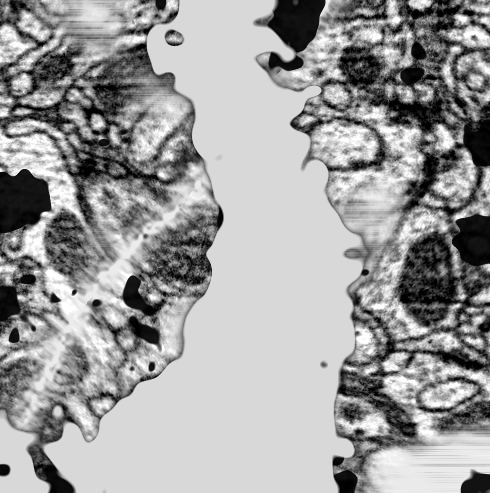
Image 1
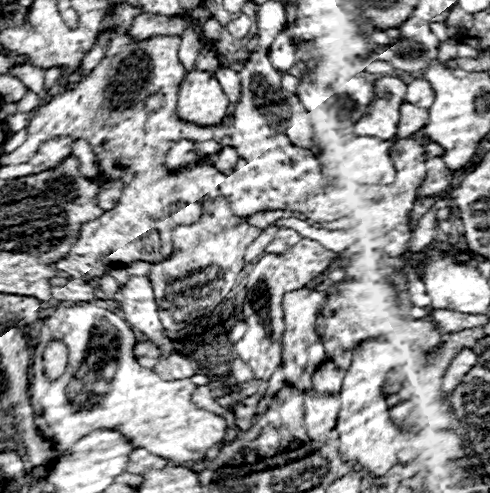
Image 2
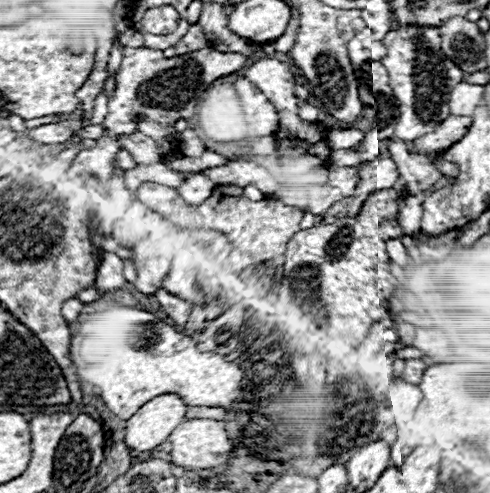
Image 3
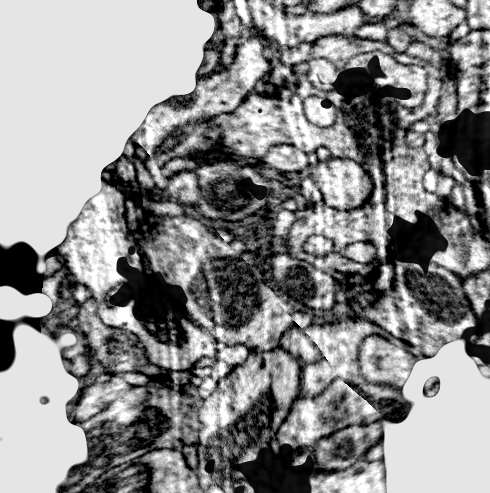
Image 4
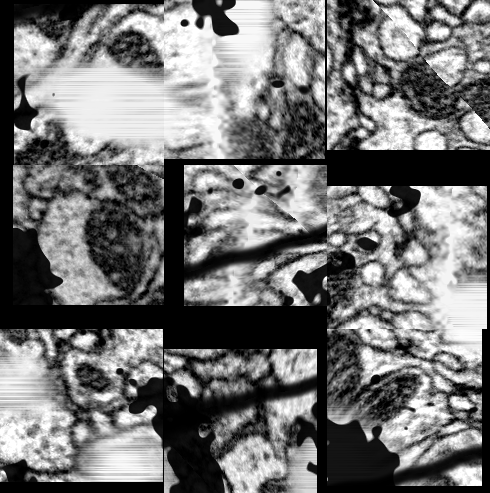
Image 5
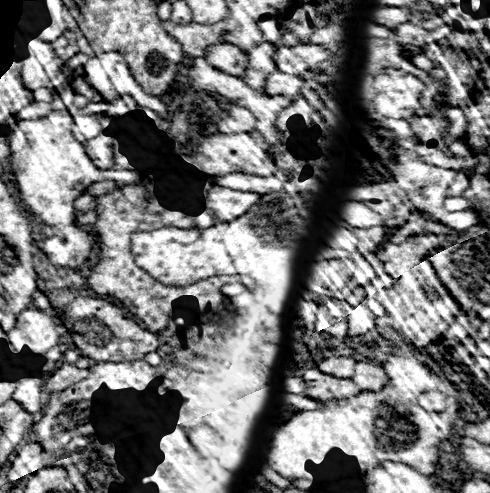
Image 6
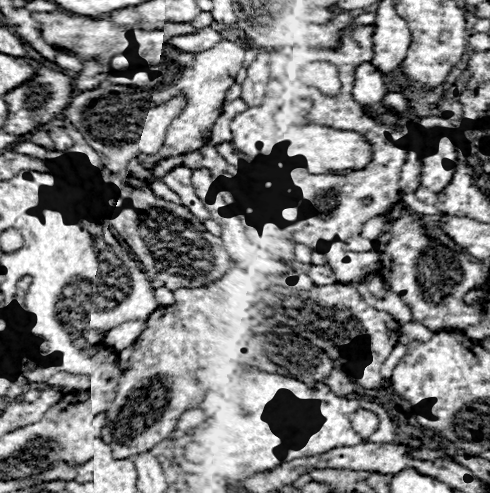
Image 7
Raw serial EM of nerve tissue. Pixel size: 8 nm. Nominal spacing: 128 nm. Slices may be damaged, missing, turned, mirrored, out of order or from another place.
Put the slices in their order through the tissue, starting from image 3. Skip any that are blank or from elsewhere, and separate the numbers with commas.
3, 2, 6, 5, 4, 1, 7

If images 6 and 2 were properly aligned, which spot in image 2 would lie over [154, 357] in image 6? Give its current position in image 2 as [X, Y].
[330, 282]

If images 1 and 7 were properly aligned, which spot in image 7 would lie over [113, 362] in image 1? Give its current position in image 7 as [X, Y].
[113, 372]

